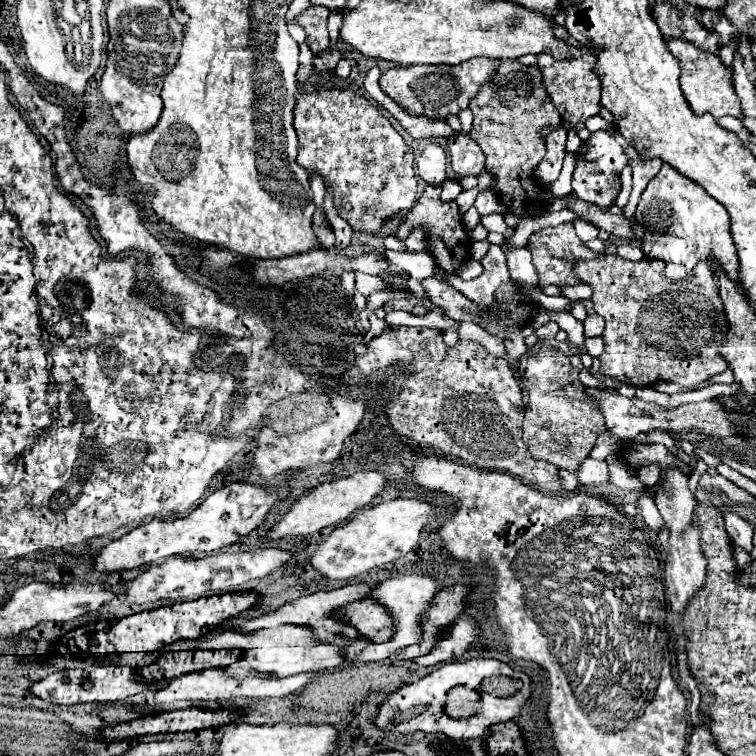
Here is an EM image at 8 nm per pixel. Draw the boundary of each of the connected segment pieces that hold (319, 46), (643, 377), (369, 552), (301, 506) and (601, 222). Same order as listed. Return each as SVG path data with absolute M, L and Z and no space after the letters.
M310 5L308 9L304 9L296 17L296 21L306 31L306 43L310 45L314 55L320 55L320 53L324 53L330 47L330 35L328 35L328 29L326 29L328 15L330 15L330 9Z
M598 255L592 261L580 261L576 265L576 275L594 287L592 303L594 311L606 319L606 329L602 333L606 349L600 355L602 371L628 385L652 385L654 381L674 381L678 385L690 387L728 369L728 361L718 353L724 345L728 333L728 321L722 317L724 311L722 297L710 265L704 263L704 285L692 281L664 281L664 263L656 259L628 261L618 255Z
M394 499L356 513L356 517L334 529L310 557L310 565L328 579L352 579L364 571L384 567L410 553L424 531L438 517L438 509L422 499Z
M358 471L350 477L318 485L310 493L304 493L290 507L290 511L268 531L268 539L280 539L280 537L288 537L288 535L312 535L324 527L338 525L344 519L352 517L360 507L368 505L376 495L380 495L386 489L386 483L388 483L388 479L380 471Z
M576 201L574 205L568 205L568 209L576 211L582 219L594 223L598 229L604 229L608 233L614 233L622 239L628 239L628 241L634 241L634 221L632 219L626 219L622 215L612 215L612 213L604 213L600 211L600 207L588 207L586 203L582 201Z

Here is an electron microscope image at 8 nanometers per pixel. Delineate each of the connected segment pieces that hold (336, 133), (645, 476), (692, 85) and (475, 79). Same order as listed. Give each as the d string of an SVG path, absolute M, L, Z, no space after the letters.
M320 89L312 93L300 93L296 97L296 117L294 129L298 133L298 161L308 171L318 171L326 187L334 189L334 205L340 209L340 217L344 217L354 231L378 233L380 223L400 211L406 211L416 201L416 171L414 171L414 155L406 145L402 135L392 127L392 123L368 103L362 95L356 95L350 89Z
M648 465L648 469L642 469L638 473L638 479L646 487L654 487L660 481L660 467L658 465Z
M678 38L669 39L667 43L670 52L680 61L682 75L680 75L679 82L682 85L682 91L684 91L688 105L692 107L692 111L696 115L710 113L712 117L722 117L722 115L742 117L740 101L738 101L738 95L734 93L734 87L732 87L730 69L726 69L722 65L718 55L712 55L708 51L700 51L686 39L682 39L681 42Z
M478 57L472 61L464 61L460 65L410 65L388 69L380 77L380 87L392 99L396 99L406 111L416 115L428 115L432 119L446 119L450 113L458 115L458 111L466 109L470 99L476 97L480 85L494 75L498 61Z

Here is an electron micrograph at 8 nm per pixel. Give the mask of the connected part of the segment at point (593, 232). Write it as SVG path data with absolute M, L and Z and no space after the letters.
M577 219L573 222L576 234L582 242L589 242L598 237L599 230L582 219Z

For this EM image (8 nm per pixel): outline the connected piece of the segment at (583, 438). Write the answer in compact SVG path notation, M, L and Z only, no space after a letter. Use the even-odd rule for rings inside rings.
M556 339L539 341L520 357L516 369L516 379L532 387L532 390L528 390L532 392L524 393L528 395L525 396L522 441L534 459L546 459L568 473L578 471L580 463L596 445L598 435L606 431L604 415L598 403L584 393L586 387L578 379L583 368L581 355L582 349L578 353L571 353L568 342ZM556 435L564 435L568 445L564 447L558 443Z

